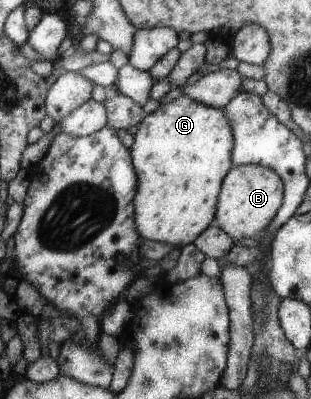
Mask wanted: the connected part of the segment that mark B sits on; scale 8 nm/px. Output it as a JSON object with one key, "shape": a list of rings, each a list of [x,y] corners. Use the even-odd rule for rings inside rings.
{"shape":[[[259,165],[233,166],[221,181],[211,226],[231,239],[232,246],[245,238],[261,237],[282,203],[281,179],[271,170]]]}

